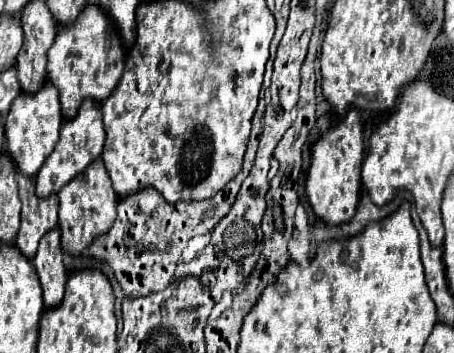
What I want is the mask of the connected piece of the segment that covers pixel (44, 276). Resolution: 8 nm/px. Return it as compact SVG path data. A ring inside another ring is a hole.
M48 231L38 247L36 257L32 259L34 269L40 277L40 285L44 291L44 305L46 309L54 309L62 303L64 287L68 281L66 267L62 263L62 249L60 249L60 231Z

